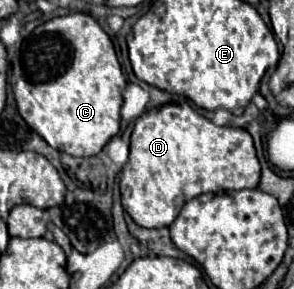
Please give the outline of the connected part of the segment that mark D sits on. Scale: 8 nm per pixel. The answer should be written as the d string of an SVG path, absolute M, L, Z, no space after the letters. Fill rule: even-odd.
M187 102L165 104L139 116L131 134L129 160L121 170L121 198L127 214L143 228L169 226L181 212L183 204L205 192L231 192L243 188L257 188L261 166L253 148L253 138L243 128L217 126L205 116L197 114Z

